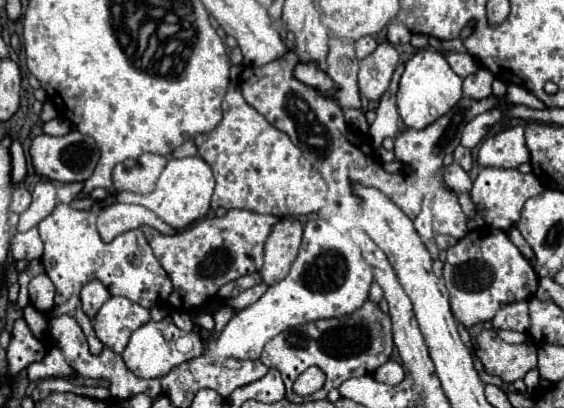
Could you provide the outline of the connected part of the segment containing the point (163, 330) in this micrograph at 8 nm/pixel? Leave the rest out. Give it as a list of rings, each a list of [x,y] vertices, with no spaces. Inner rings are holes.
[[[165,317],[165,319],[161,319],[161,321],[149,321],[149,323],[141,325],[139,329],[135,329],[135,331],[131,333],[129,345],[127,345],[125,351],[123,351],[123,361],[125,361],[125,365],[129,367],[129,371],[135,373],[137,377],[141,377],[141,379],[155,379],[155,377],[167,375],[167,373],[169,373],[173,367],[177,367],[179,363],[189,361],[189,359],[193,359],[193,357],[199,357],[203,351],[205,351],[205,345],[203,345],[203,339],[201,339],[199,331],[189,331],[189,333],[185,333],[185,331],[181,331],[179,327],[175,327],[175,323],[171,321],[171,317]],[[183,335],[189,335],[189,337],[193,339],[193,343],[195,343],[195,347],[193,347],[191,353],[179,353],[177,347],[175,347],[175,341],[177,341],[179,337],[183,337]]]

